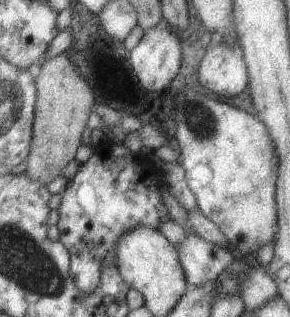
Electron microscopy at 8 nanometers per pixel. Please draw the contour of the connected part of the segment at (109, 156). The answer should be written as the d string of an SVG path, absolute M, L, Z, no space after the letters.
M103 139L94 147L91 157L79 165L73 178L60 193L58 240L70 258L69 273L81 293L97 290L103 265L115 265L115 241L135 227L159 231L159 223L169 217L161 188L166 182L165 170L150 158L131 153L123 144Z

